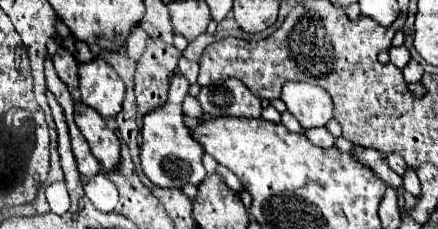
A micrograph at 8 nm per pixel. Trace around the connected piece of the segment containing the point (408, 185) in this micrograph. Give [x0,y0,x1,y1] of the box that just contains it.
[402,166,420,196]

